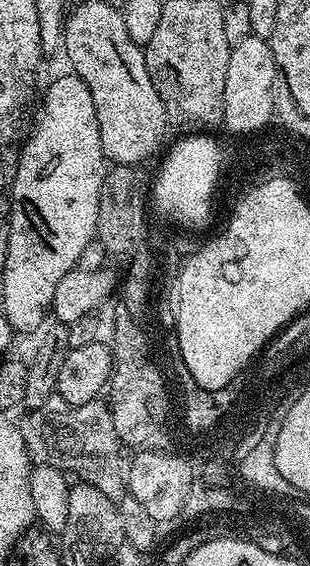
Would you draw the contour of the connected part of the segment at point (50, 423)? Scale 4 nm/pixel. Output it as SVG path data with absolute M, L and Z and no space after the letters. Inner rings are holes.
M54 394L41 407L27 414L28 420L22 423L24 444L35 466L53 467L83 477L114 501L125 494L126 471L122 463L120 467L122 441L116 436L112 408L107 402L92 399L86 405L70 405L70 401Z

